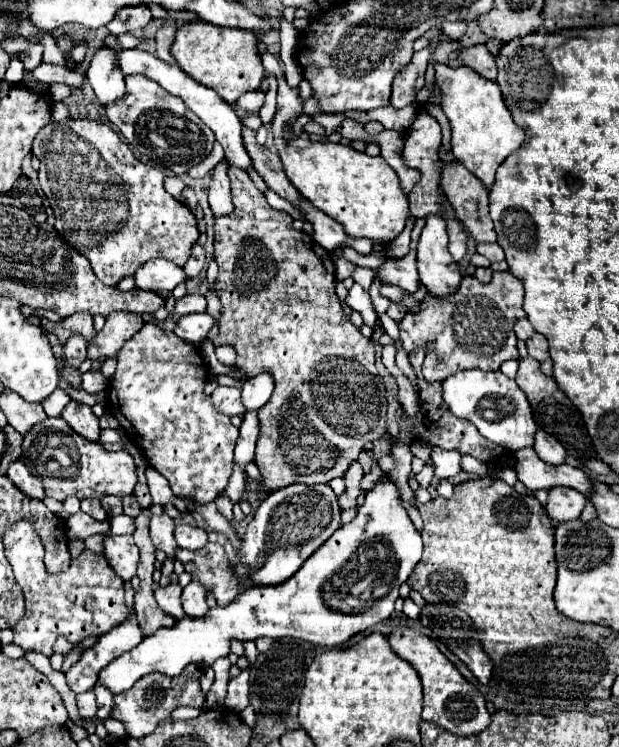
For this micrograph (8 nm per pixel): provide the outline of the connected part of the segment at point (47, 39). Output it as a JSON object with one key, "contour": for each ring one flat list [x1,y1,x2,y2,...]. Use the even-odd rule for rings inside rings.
{"contour":[[46,34,43,37,35,36,35,38,39,39,44,46,42,62,52,63,69,68,65,62,65,56,63,56,63,53,59,50,55,43,55,39,51,34]]}

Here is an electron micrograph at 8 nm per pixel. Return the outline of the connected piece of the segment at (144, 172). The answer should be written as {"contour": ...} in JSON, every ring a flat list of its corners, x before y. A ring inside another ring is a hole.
{"contour":[[67,118,61,122,49,122,45,128,41,128,41,132,35,136,33,140,33,154,39,158,41,168,39,168,39,186,45,194,45,198,49,200,49,206,53,208,53,216,55,216,55,230,73,246,77,248,81,254,85,254,93,266,93,272,97,274,97,278,107,284,107,286,117,286,125,276,133,276,137,272,139,266,143,266,147,260,151,258,167,258,179,266,183,266,187,262,187,258,191,256,191,248,199,238,199,230,197,230,197,220,193,216,193,212,181,204,179,200,175,200,171,194,167,196,167,190,163,188,163,180,165,174,159,172,157,168,151,168,143,162,139,162,137,158,133,158,133,152,129,150,129,146,125,142,121,142,121,138,103,122,95,122,95,120,87,120,87,118]]}

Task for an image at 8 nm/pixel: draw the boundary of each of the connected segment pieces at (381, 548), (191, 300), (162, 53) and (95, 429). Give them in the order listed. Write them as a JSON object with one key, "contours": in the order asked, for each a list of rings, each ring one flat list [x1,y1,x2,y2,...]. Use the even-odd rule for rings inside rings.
{"contours":[[[381,480,371,492,367,492,365,504,359,508,359,514,349,524,343,524,307,562,297,576,289,578,285,584,277,586,265,586,265,588,249,588,243,590,233,604,227,606,213,606,203,618,181,618,171,628,161,628,151,636,145,636,145,640,135,646,133,650,125,652,117,660,113,660,107,668,101,670,99,682,107,686,113,694,129,690,141,676,147,676,151,672,159,672,165,676,179,676,187,664,199,664,199,666,213,666,217,658,229,656,231,642,247,642,257,640,261,636,269,638,297,638,319,646,341,646,355,634,365,632,367,628,387,620,393,614,395,600,399,598,399,586,409,578,417,562,421,560,423,542,421,534,415,530,411,518,407,516,407,510,401,506,401,500,397,496,397,488,391,480],[339,586,349,586,347,596,345,590,339,592]],[[187,294,183,298,179,298,175,302,175,312,177,314,191,314,191,312,205,312,207,308,207,300,205,296,197,296,197,294]],[[163,26,163,28,157,30,157,36,155,36,157,58,165,60,167,64,175,62,175,58,171,56,171,44,175,40,175,32,177,32,177,26]],[[69,402,61,416,85,440,91,440,91,442,99,440,99,434,101,434,99,418,93,414,91,406,85,406,79,402]]]}

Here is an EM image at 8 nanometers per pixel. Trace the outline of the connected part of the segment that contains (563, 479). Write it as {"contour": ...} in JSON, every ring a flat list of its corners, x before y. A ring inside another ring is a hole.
{"contour":[[521,448,517,452,509,452,511,466,517,472,517,478,527,490,539,490,539,488,555,488,555,486,567,486,575,488,581,494,589,494,593,484,585,476,583,470,573,468,569,464,545,464,533,448]]}

